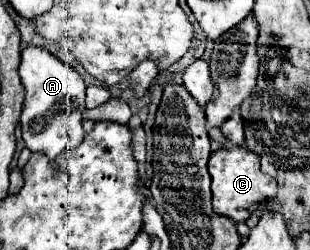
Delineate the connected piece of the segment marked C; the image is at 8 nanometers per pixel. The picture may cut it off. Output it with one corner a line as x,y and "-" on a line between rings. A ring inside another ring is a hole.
224,146
216,150
208,160
208,172
212,176
212,204
216,214
224,214
234,222
246,220
248,210
260,200
276,196
276,178
260,170
260,158
256,152
250,152
244,146

